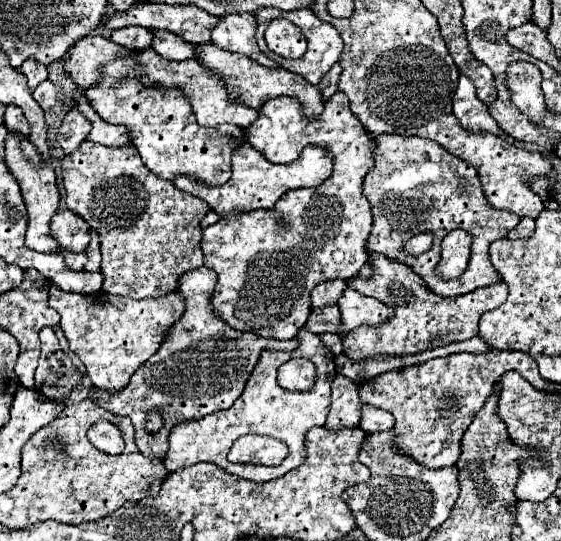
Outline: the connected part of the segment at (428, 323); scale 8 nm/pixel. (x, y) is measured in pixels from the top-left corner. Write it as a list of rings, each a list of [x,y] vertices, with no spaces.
[[[369,253],[369,261],[363,265],[359,275],[349,281],[349,285],[363,295],[379,299],[387,307],[393,307],[393,317],[389,319],[389,323],[381,323],[379,327],[363,325],[349,331],[343,337],[343,355],[349,357],[353,363],[361,359],[371,359],[375,355],[391,355],[391,357],[417,355],[427,349],[445,347],[455,341],[471,339],[479,333],[477,331],[479,317],[485,311],[497,309],[507,299],[507,285],[503,281],[465,293],[461,295],[461,299],[439,297],[431,293],[421,283],[421,277],[415,275],[411,269],[375,253]]]

